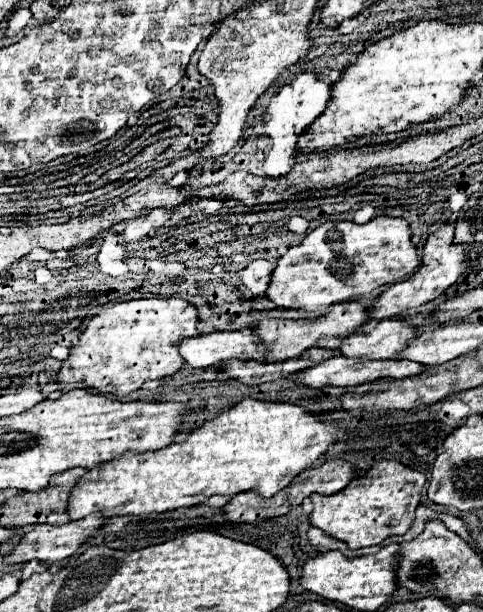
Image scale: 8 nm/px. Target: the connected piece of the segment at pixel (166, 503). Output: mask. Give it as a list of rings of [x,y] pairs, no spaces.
[[[243,399],[195,429],[183,443],[141,455],[125,453],[115,461],[99,463],[75,483],[67,515],[71,521],[91,513],[103,513],[107,519],[133,515],[143,521],[153,513],[201,505],[213,495],[255,491],[267,499],[311,467],[339,433],[337,423],[319,421],[317,415],[305,413],[297,405]]]

